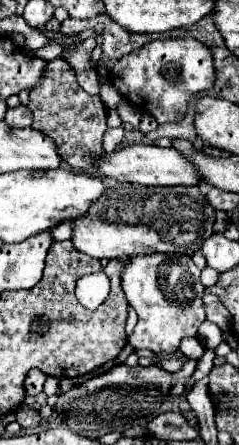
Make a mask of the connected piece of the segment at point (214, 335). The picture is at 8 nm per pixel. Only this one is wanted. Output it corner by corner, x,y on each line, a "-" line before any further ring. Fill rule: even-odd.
204,321
200,331
198,331
202,343
208,347
208,349
216,349
220,343
222,343
222,329
210,321

